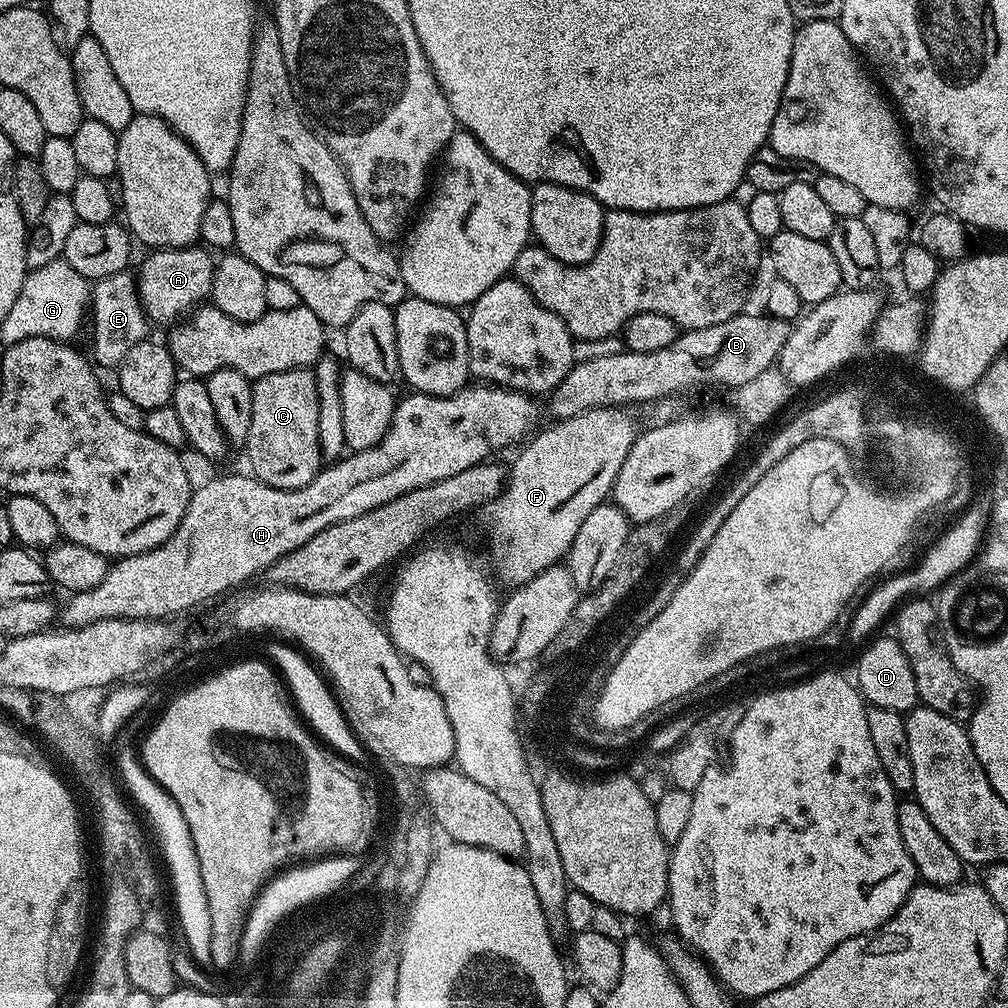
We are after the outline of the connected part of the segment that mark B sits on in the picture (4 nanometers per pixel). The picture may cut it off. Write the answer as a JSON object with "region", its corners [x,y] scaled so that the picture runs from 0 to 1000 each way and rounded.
{"region":[[[735,312],[720,319],[712,319],[712,323],[699,325],[684,325],[676,328],[665,343],[657,347],[649,347],[649,351],[633,351],[616,347],[602,351],[600,354],[586,355],[585,358],[568,360],[567,366],[558,375],[554,384],[549,385],[544,397],[544,409],[549,418],[569,415],[578,409],[590,405],[610,405],[612,403],[628,403],[634,397],[655,397],[658,393],[667,393],[670,389],[690,389],[693,385],[706,385],[715,381],[718,385],[731,387],[738,380],[752,374],[757,368],[765,366],[771,360],[777,341],[782,335],[784,321],[781,317],[773,317],[761,312],[742,313]]]}

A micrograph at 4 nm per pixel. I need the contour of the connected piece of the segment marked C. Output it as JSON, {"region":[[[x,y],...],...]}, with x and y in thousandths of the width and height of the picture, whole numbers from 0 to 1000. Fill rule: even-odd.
{"region":[[[293,365],[276,371],[264,371],[250,383],[252,411],[248,411],[248,431],[244,447],[250,459],[249,471],[273,484],[299,484],[313,474],[319,463],[315,438],[315,387],[306,365]]]}

